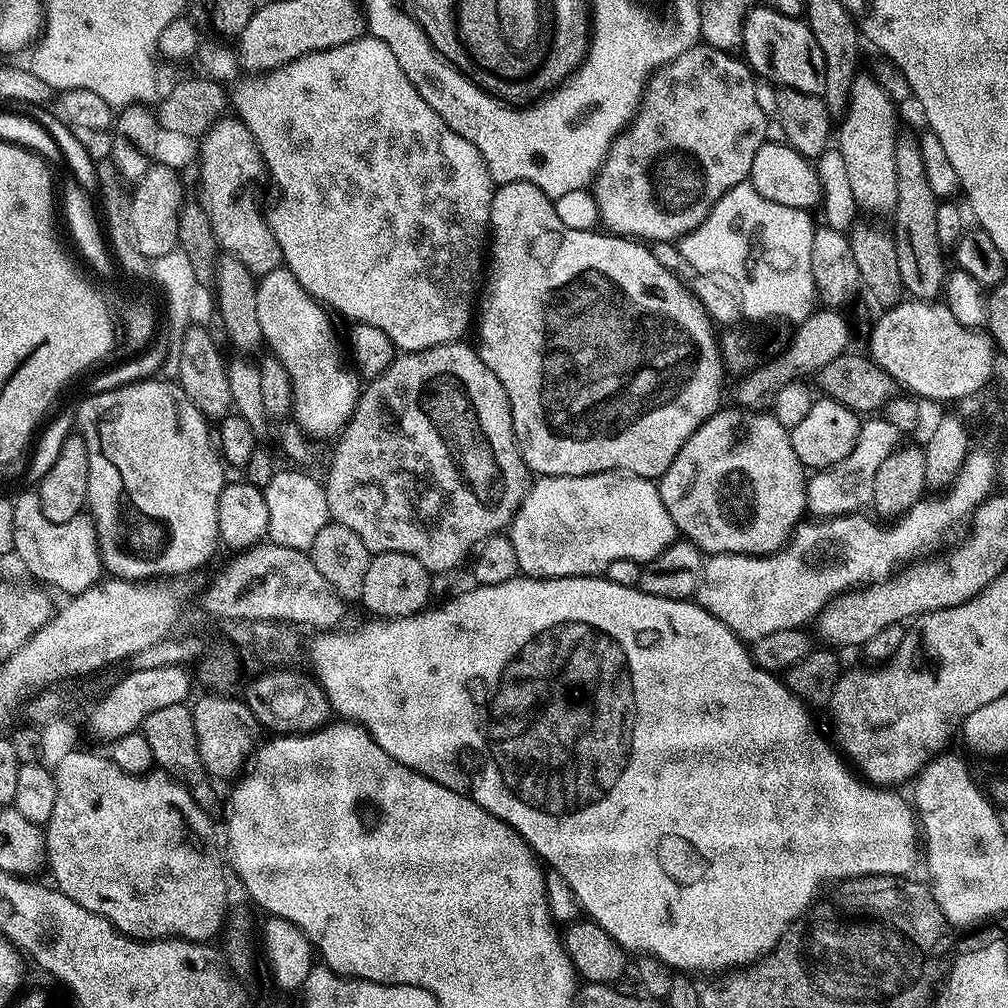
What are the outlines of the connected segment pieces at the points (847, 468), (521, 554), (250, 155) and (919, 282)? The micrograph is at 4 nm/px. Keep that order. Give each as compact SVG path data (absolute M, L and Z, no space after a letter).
M868 418L861 423L860 433L854 442L854 450L829 468L813 471L807 477L808 507L807 511L816 518L847 516L861 511L866 504L866 490L871 489L872 479L882 462L897 448L901 447L902 433L898 426L883 418Z
M595 472L589 476L539 477L512 518L510 535L518 553L520 572L552 580L563 576L600 576L618 558L653 560L674 543L678 533L666 506L662 506L659 487L649 477L629 472Z
M220 118L215 121L208 128L206 132L204 132L202 139L199 141L200 144L200 195L198 195L198 201L201 207L204 208L206 214L209 215L210 226L213 228L214 238L216 239L219 247L223 249L225 253L229 256L233 256L235 260L238 262L242 262L242 266L246 266L246 270L250 270L253 276L259 278L265 276L267 272L272 272L278 267L281 267L282 257L280 254L280 247L278 246L278 238L274 238L274 234L272 233L272 227L268 225L268 216L266 212L263 212L260 209L260 187L265 183L266 185L270 180L270 173L268 171L268 167L266 166L266 162L262 158L262 154L260 153L260 147L256 145L256 139L252 137L250 134L250 130L248 127L240 121L239 118L231 118L232 120L226 120L226 118Z
M897 135L896 149L894 150L894 174L898 178L898 202L894 209L896 216L896 228L894 227L894 239L898 250L898 274L902 274L905 293L917 300L935 301L941 295L946 279L946 267L942 249L938 242L938 210L940 204L934 190L930 190L930 182L926 179L926 166L922 162L922 150L919 139L914 135Z

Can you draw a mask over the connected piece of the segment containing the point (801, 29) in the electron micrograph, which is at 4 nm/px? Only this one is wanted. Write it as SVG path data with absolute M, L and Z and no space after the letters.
M767 6L753 7L744 20L742 56L757 77L765 76L766 79L773 80L780 88L793 88L802 90L802 94L823 97L826 62L822 58L822 46L818 46L818 42L814 42L814 34L808 29L807 23L803 19L787 16Z

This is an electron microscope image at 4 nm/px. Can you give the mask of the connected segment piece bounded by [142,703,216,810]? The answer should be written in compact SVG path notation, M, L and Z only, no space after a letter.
M187 703L162 706L162 710L154 710L154 714L145 718L142 731L146 742L150 742L150 754L155 767L167 772L173 780L179 780L201 808L211 809L211 804L216 800L216 792L212 789L213 781L200 757L191 707Z

